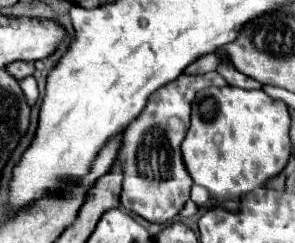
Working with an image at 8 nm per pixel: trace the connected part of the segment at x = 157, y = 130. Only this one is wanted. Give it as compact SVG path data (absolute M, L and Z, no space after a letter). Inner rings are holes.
M208 72L204 76L180 74L176 82L162 86L148 98L148 106L144 106L144 114L126 126L122 132L122 144L116 156L116 164L122 166L124 182L120 202L126 210L146 218L148 222L168 222L186 204L190 198L192 178L184 166L180 144L190 126L190 104L198 90L208 86L226 86L226 80L218 72Z

